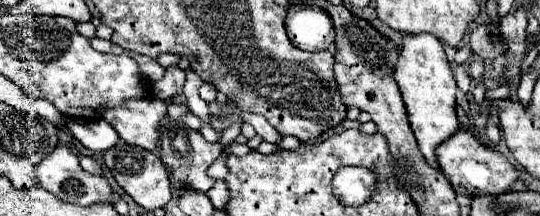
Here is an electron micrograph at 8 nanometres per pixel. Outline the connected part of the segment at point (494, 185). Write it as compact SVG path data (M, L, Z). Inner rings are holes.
M464 128L458 130L452 138L448 138L446 142L442 142L436 148L436 156L438 156L444 176L450 180L452 188L466 196L502 194L520 178L518 168L512 166L500 150L486 146L472 130L464 130Z

